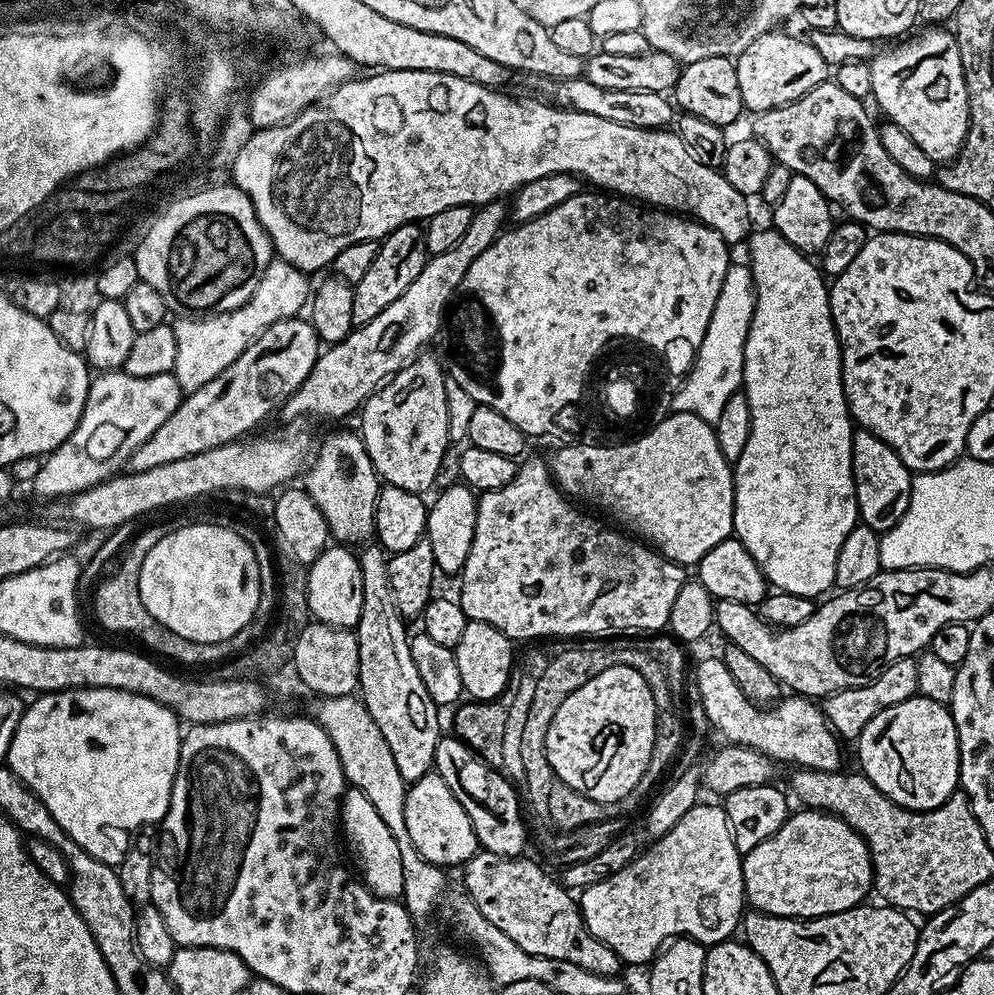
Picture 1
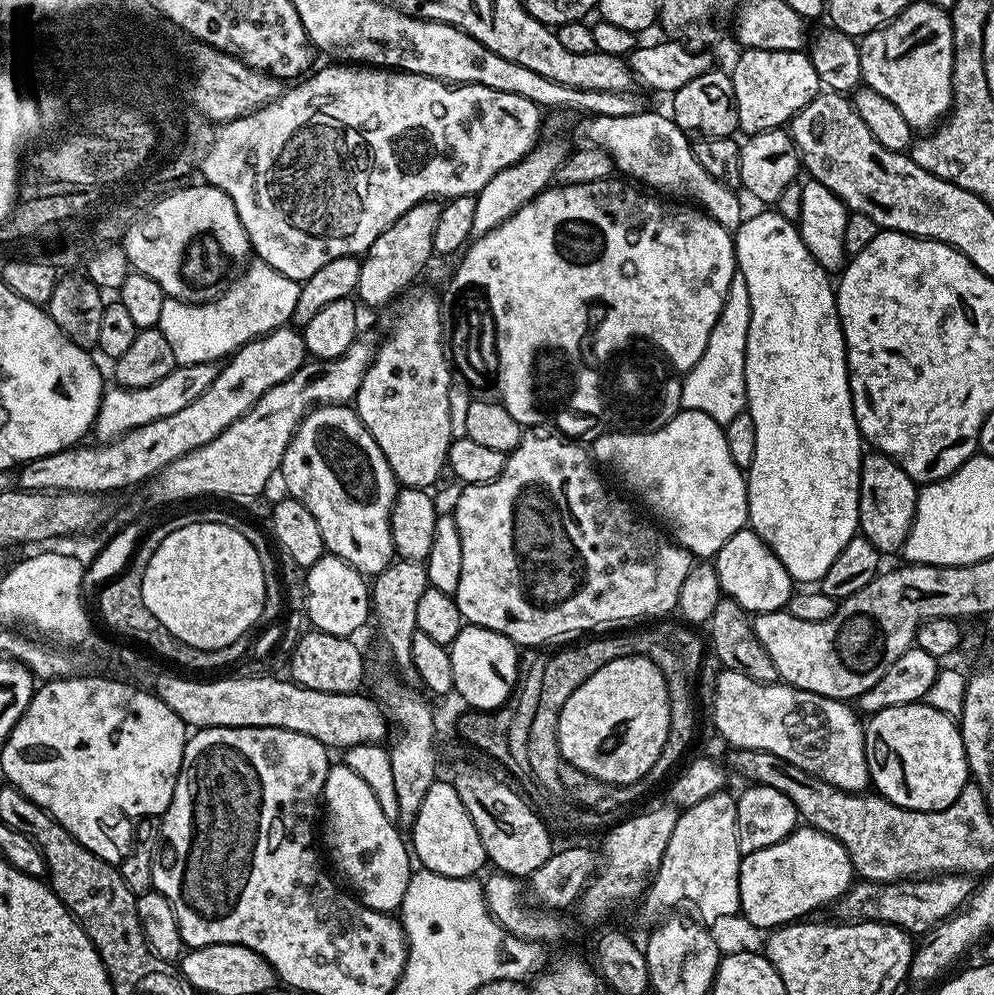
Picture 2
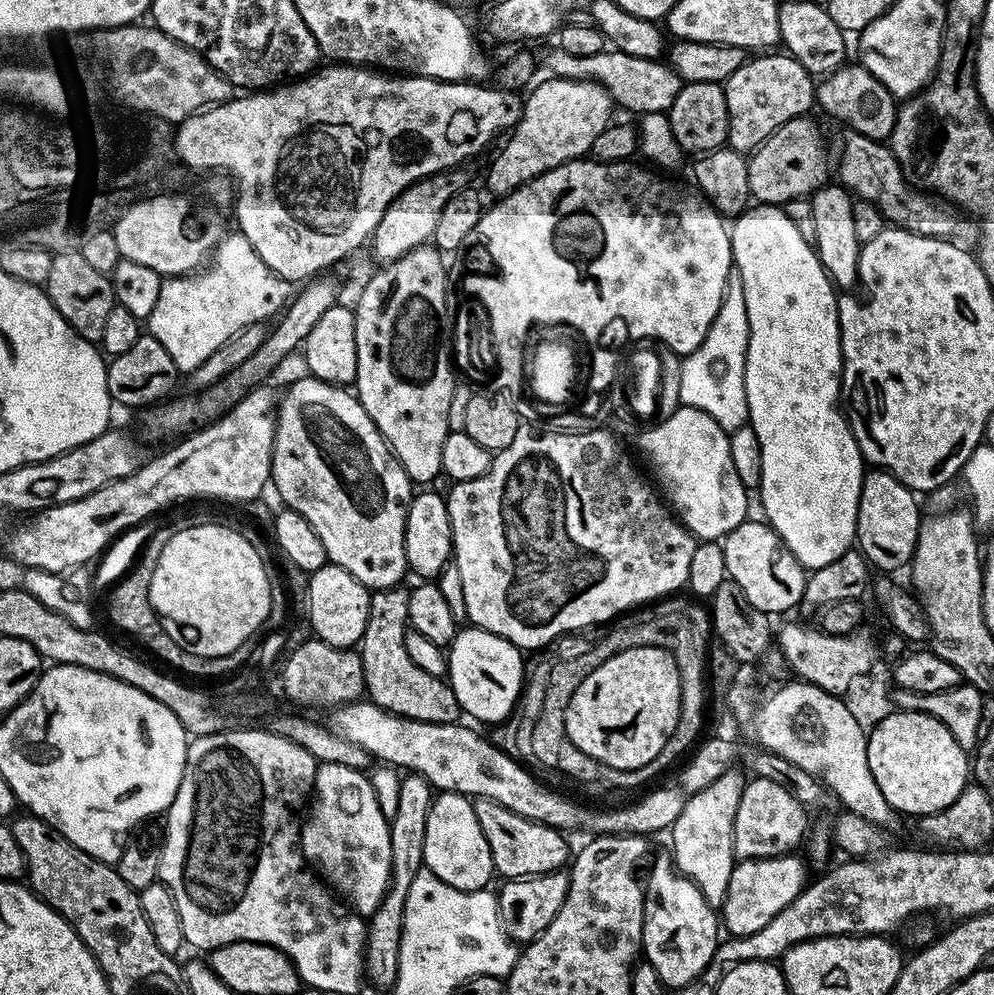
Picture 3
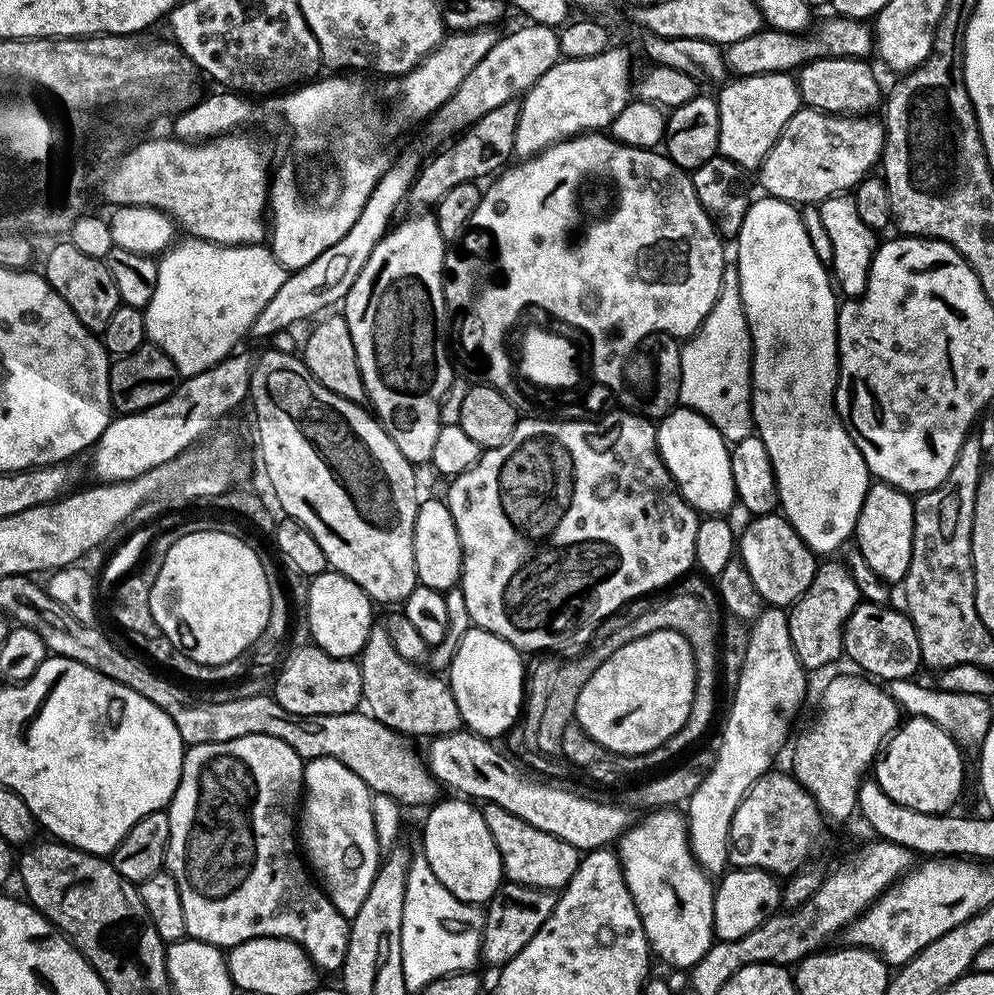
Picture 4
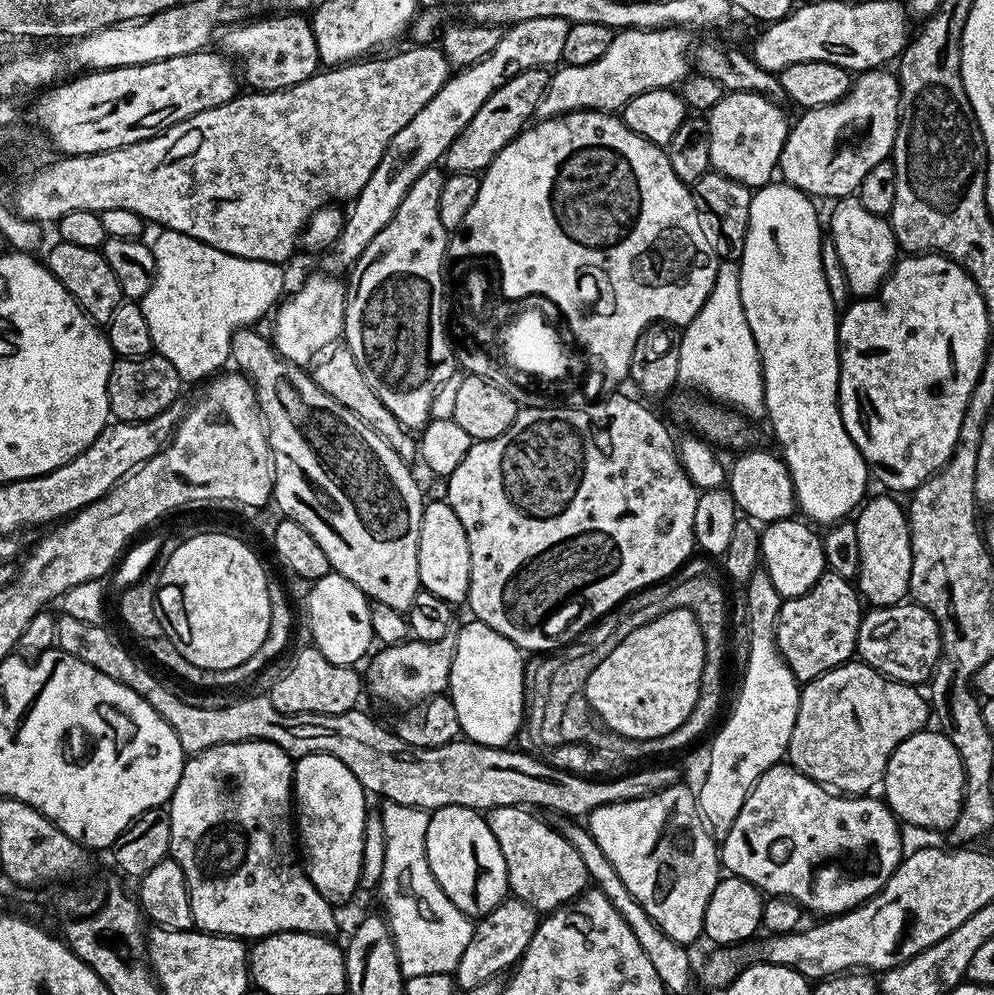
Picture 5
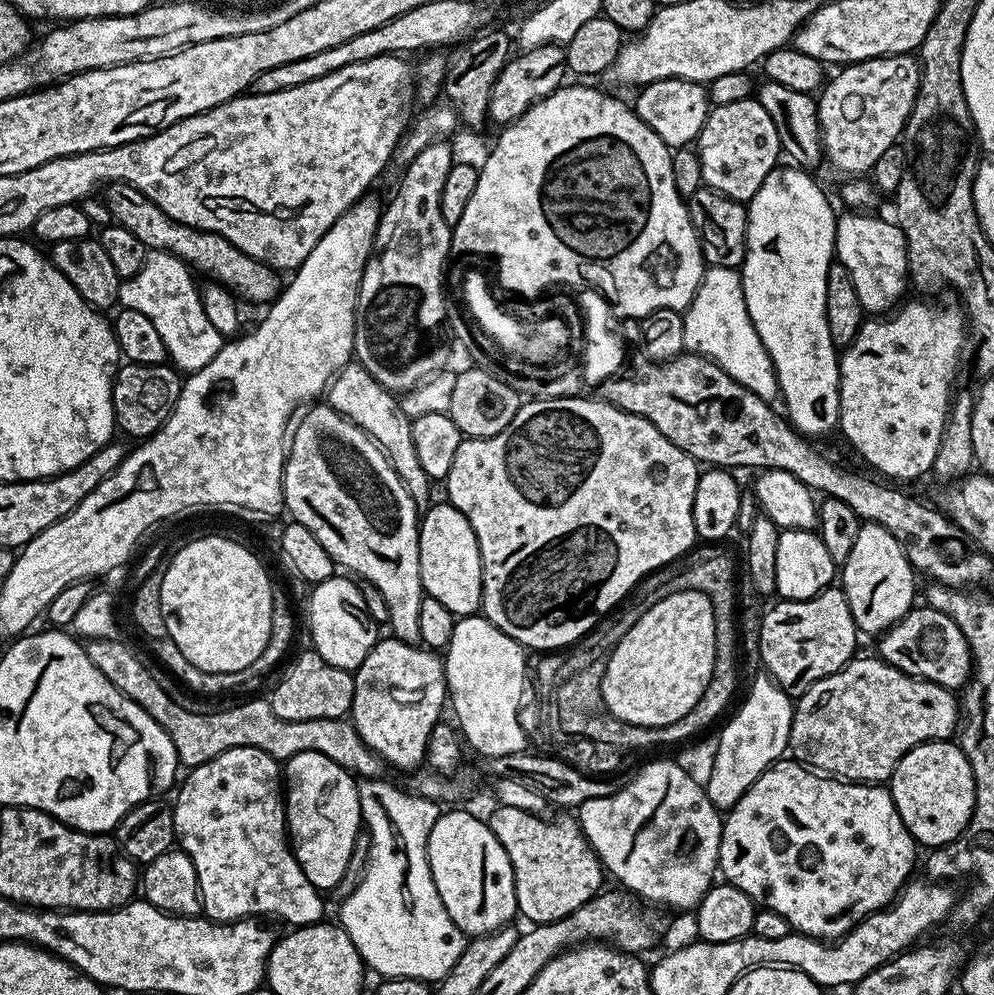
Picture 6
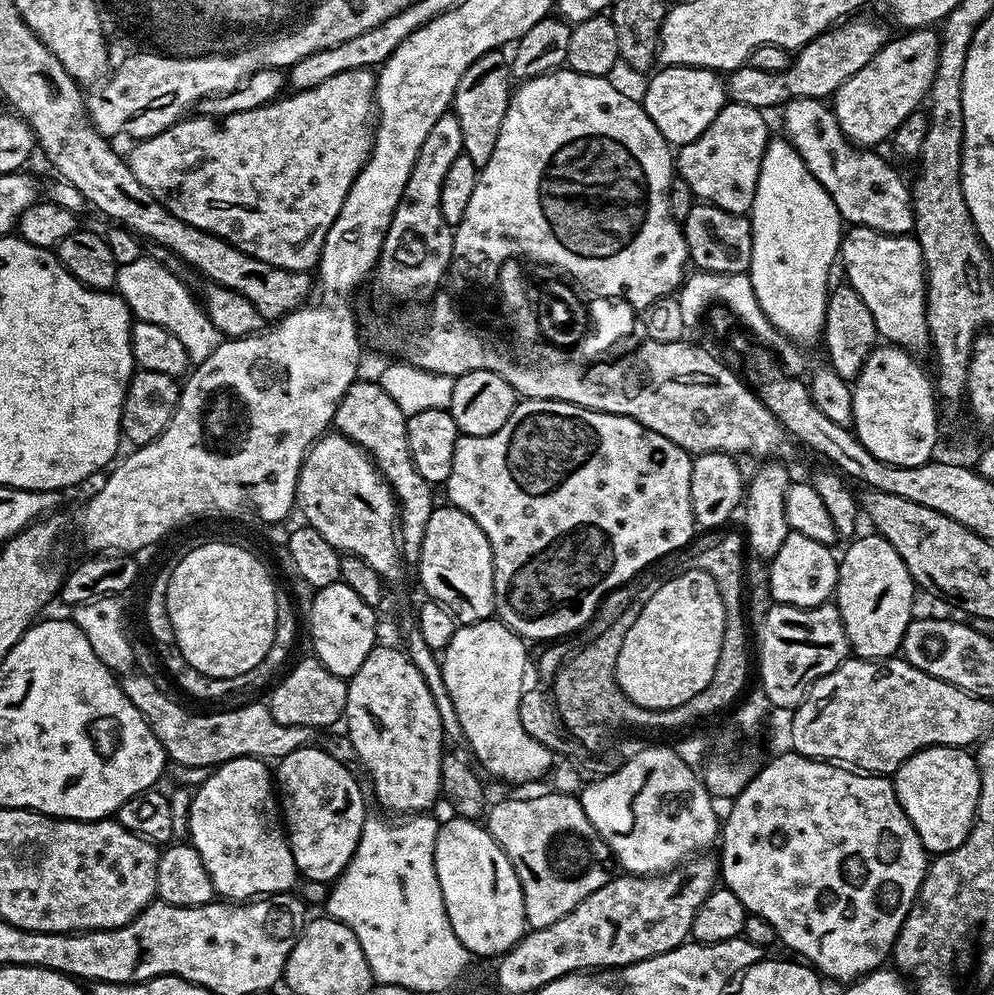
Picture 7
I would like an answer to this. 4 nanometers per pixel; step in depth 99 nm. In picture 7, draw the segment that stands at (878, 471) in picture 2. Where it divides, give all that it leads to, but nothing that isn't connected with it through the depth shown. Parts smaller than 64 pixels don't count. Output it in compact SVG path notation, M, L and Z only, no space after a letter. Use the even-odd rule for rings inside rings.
M857 535L845 547L849 548L845 550L844 557L842 555L839 557L834 603L844 623L849 649L859 659L877 661L895 657L901 651L908 624L914 619L912 603L916 600L918 589L916 583L912 581L910 570L906 570L906 562L902 562L902 558L898 558L898 550L894 550L894 546L890 546L890 542L885 536L871 535Z

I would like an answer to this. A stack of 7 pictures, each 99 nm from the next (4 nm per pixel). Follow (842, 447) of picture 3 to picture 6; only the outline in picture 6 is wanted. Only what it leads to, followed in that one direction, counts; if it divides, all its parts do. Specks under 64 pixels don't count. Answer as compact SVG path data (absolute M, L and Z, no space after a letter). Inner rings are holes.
M778 166L770 174L766 174L766 182L754 194L754 198L747 201L748 210L748 253L744 255L742 265L742 279L744 282L744 297L746 298L746 310L750 314L750 322L754 330L758 330L758 338L762 338L762 346L766 355L772 359L772 365L776 371L776 387L779 395L784 396L784 408L787 419L793 428L801 436L817 438L824 436L827 432L836 432L840 423L840 362L838 359L837 345L832 342L830 326L826 326L826 274L834 262L834 253L836 251L836 221L837 213L832 213L832 204L824 197L824 192L807 176L807 171L801 170L796 166L784 168Z

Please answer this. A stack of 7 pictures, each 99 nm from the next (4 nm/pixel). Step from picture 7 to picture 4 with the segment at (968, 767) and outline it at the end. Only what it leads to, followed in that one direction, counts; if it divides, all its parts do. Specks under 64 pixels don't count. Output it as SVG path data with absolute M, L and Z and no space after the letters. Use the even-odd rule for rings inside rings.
M921 716L905 719L876 757L874 779L894 802L910 810L947 813L964 784L964 760L960 750L961 745L951 734L934 722Z

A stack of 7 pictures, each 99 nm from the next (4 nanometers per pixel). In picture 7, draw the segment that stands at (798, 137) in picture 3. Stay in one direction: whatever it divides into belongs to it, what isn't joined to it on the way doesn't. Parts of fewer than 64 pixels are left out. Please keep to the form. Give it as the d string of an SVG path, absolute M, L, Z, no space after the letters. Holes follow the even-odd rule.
M935 27L914 28L905 31L904 36L889 39L883 44L834 94L834 111L838 126L844 135L857 146L880 146L889 139L900 123L910 113L925 103L928 91L932 89L934 74L938 66L940 37Z

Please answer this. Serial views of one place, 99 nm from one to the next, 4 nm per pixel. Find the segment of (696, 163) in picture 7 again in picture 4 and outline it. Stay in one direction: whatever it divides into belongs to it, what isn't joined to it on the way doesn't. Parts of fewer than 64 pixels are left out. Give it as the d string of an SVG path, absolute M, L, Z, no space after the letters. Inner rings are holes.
M763 72L757 76L732 78L719 92L720 96L715 97L718 106L719 155L730 158L730 162L742 169L759 169L774 142L778 142L786 122L790 122L790 118L794 118L796 111L802 107L795 75Z

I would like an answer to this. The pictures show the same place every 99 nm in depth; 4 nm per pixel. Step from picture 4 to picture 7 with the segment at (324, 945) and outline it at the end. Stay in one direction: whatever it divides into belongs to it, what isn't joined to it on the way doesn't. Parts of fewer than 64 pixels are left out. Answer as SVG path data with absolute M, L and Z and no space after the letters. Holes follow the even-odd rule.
M254 756L234 758L211 769L192 792L188 840L198 850L202 866L206 866L206 874L210 874L212 891L221 901L251 902L265 896L288 894L297 887L296 863L282 823L282 812L274 791L274 776L268 768L265 761Z

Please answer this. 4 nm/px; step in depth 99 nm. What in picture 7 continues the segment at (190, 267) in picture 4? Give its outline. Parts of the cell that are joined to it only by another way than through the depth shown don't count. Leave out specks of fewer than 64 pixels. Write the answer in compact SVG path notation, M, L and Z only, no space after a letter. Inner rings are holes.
M141 254L134 262L119 265L116 270L115 291L126 302L129 312L136 320L154 322L154 326L162 326L182 346L186 346L189 361L199 362L210 358L214 350L222 342L222 337L214 322L201 306L201 303L192 297L192 292L167 268L156 260L147 260L147 255Z

